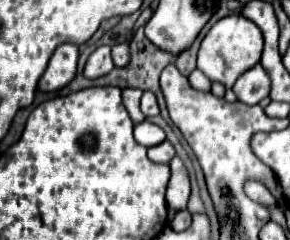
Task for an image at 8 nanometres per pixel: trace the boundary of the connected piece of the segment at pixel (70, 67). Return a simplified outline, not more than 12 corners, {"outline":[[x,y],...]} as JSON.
{"outline":[[62,43],[38,81],[58,91],[76,75],[78,45]]}

